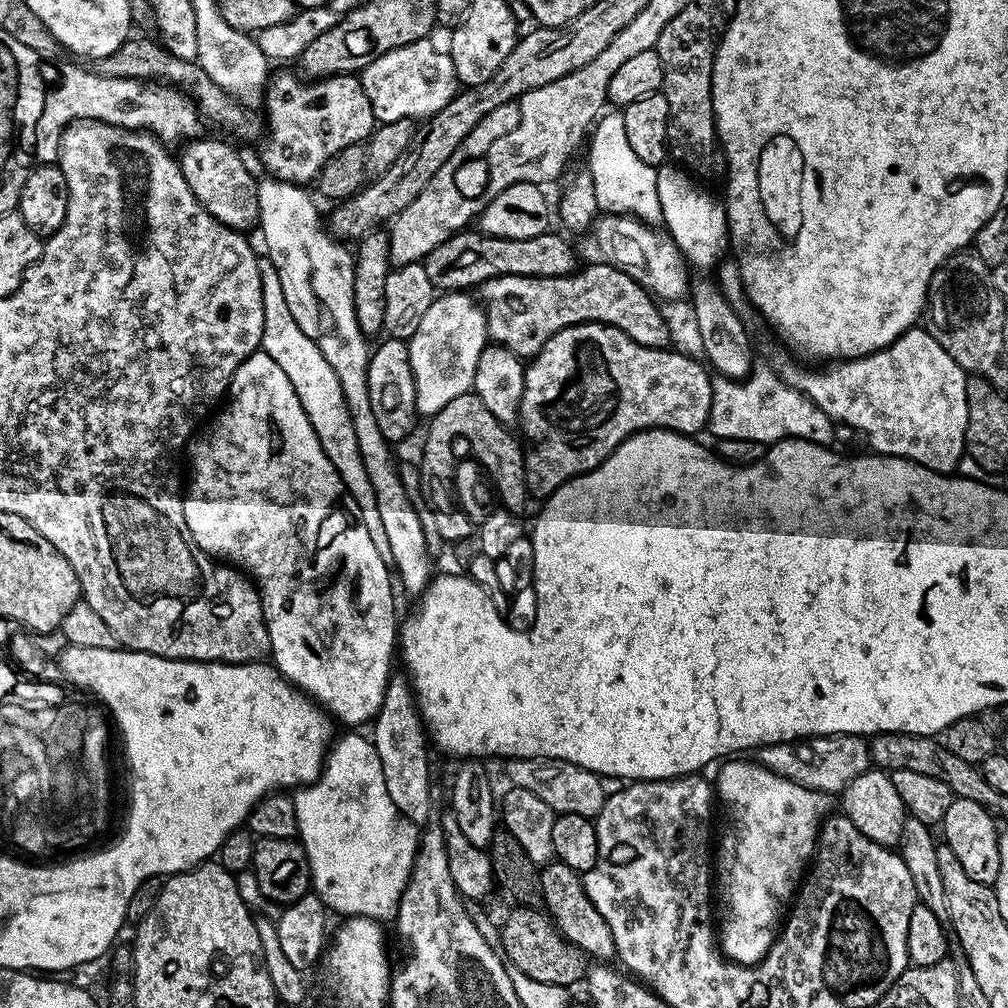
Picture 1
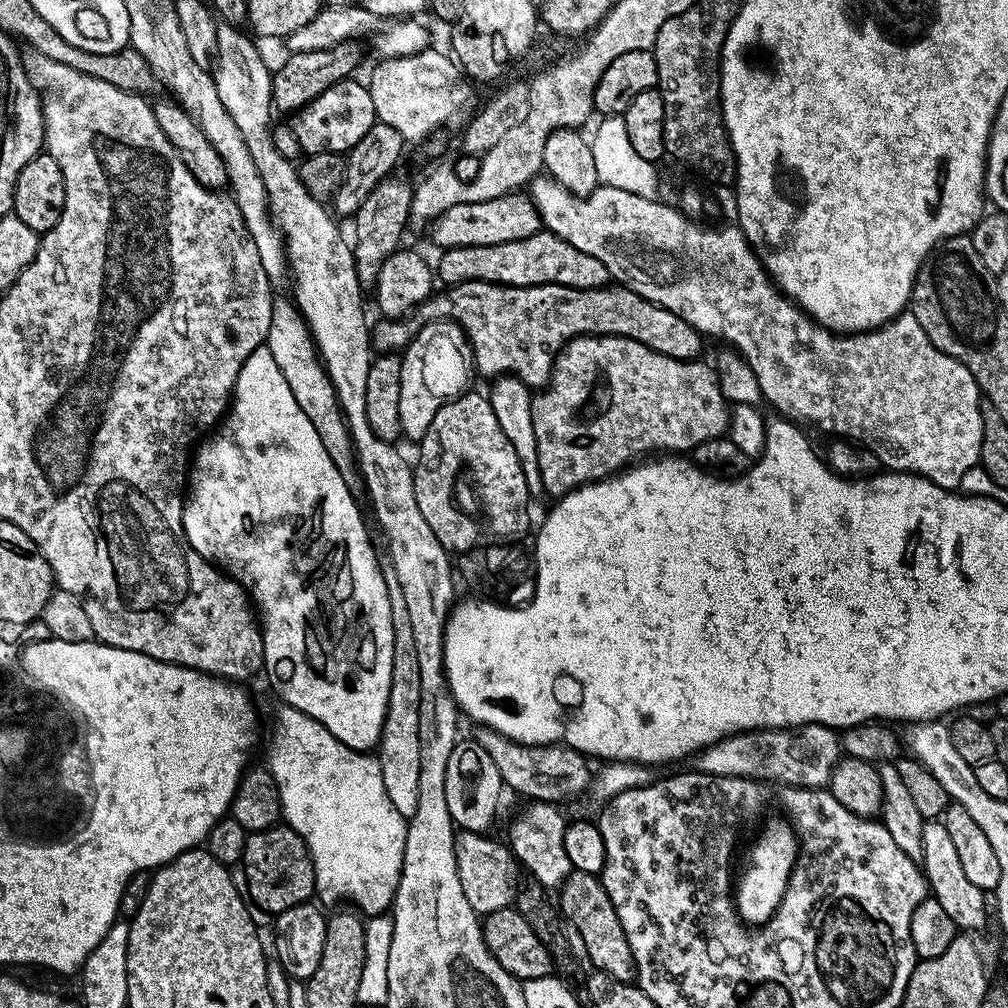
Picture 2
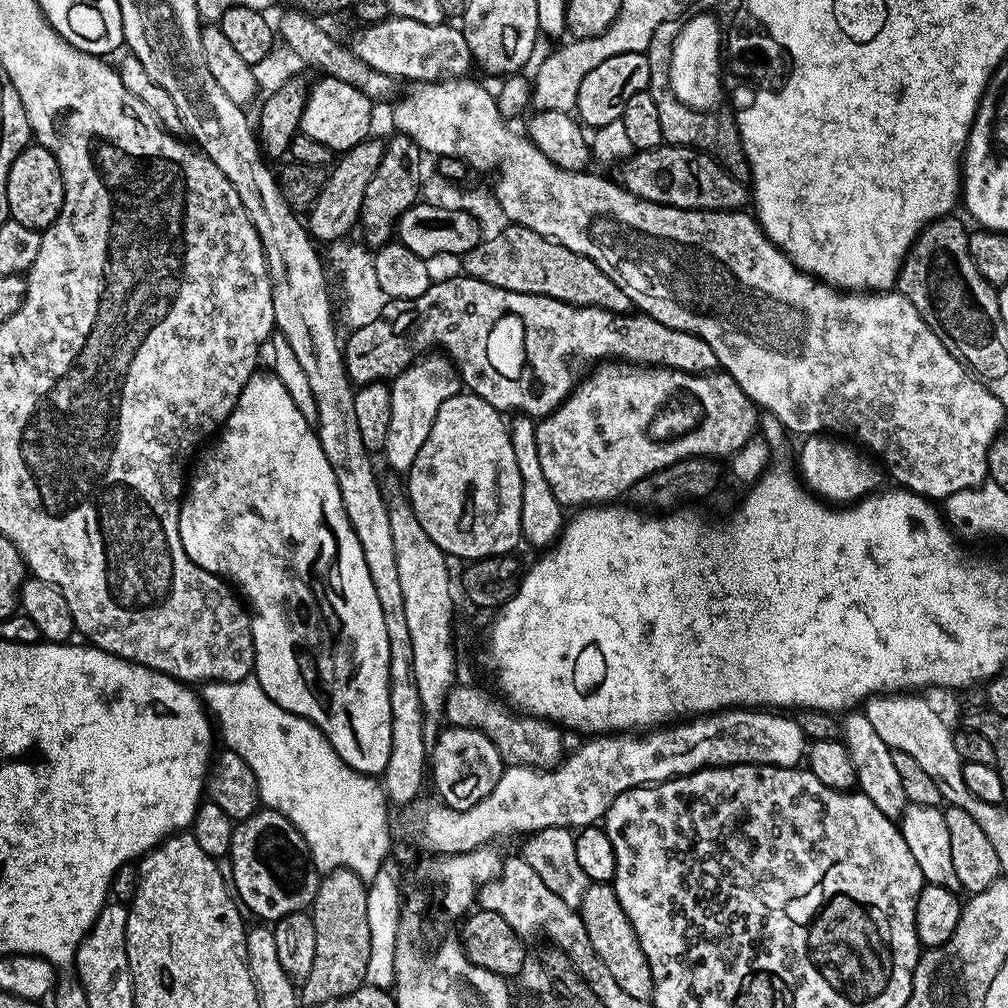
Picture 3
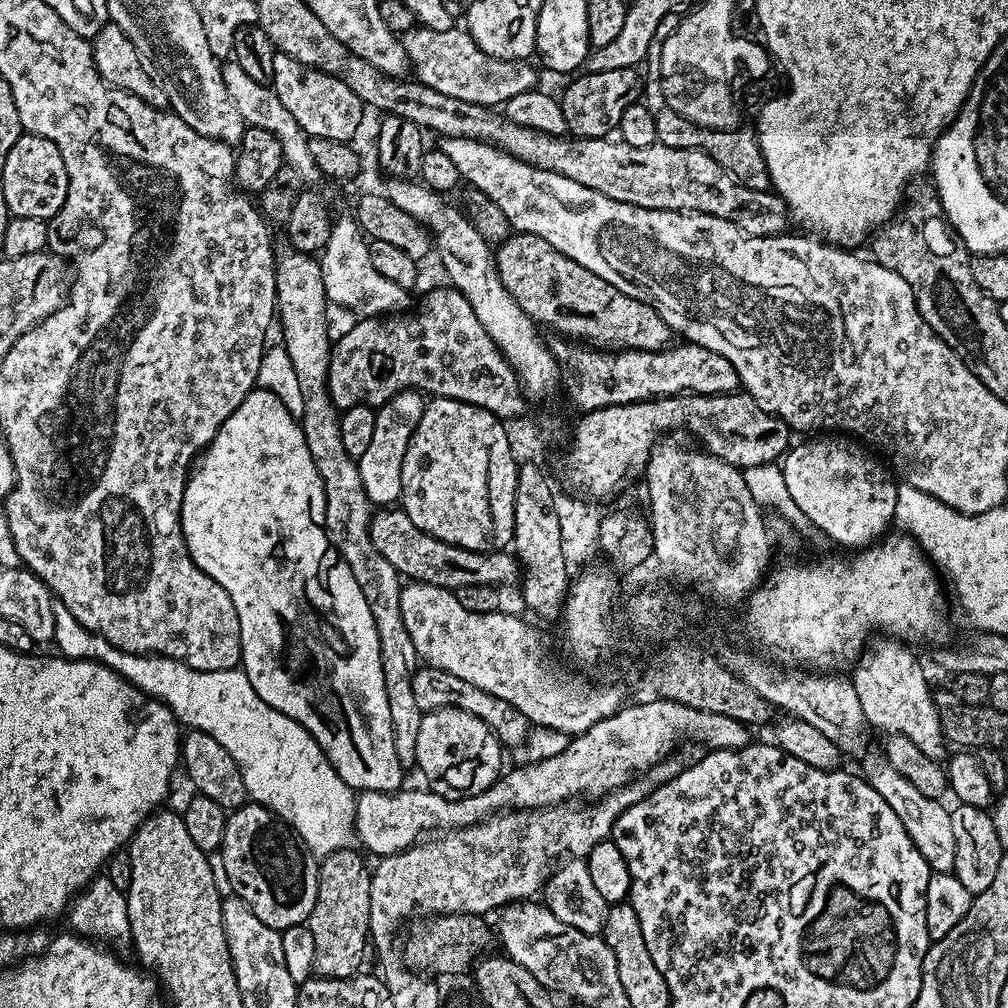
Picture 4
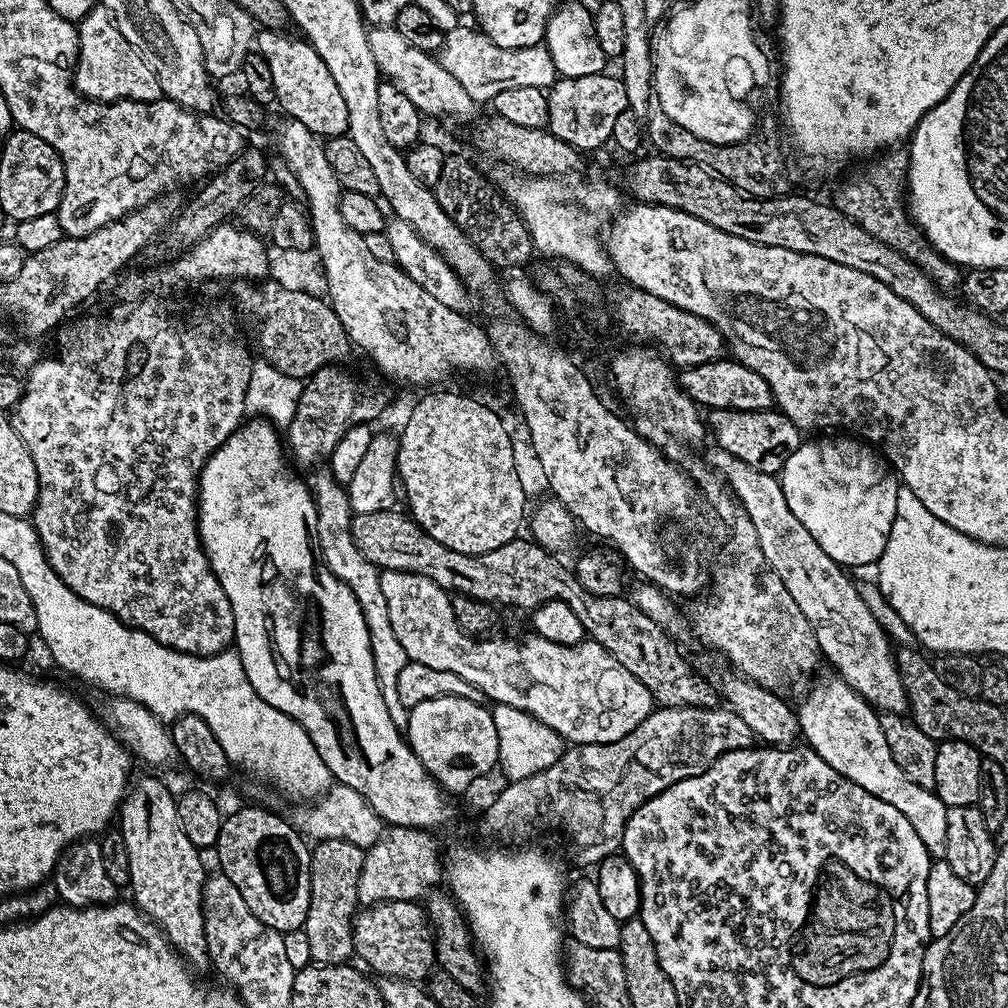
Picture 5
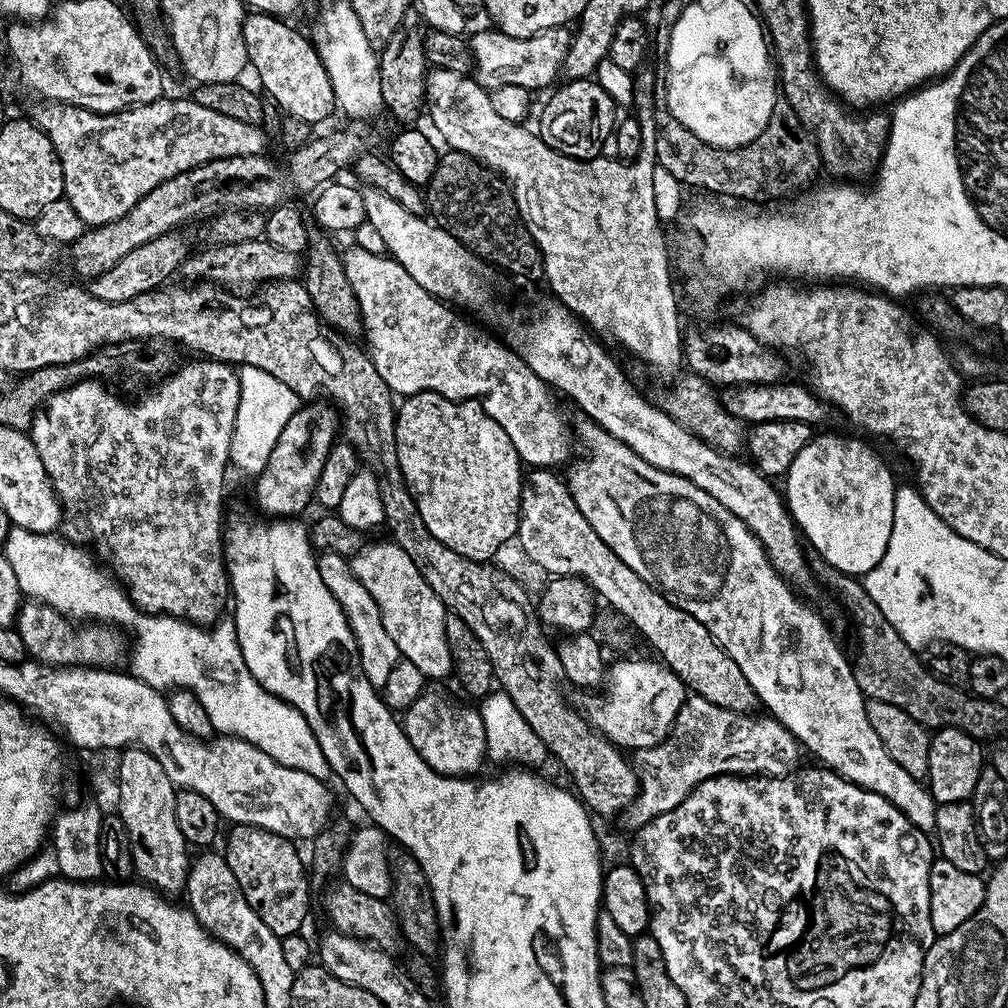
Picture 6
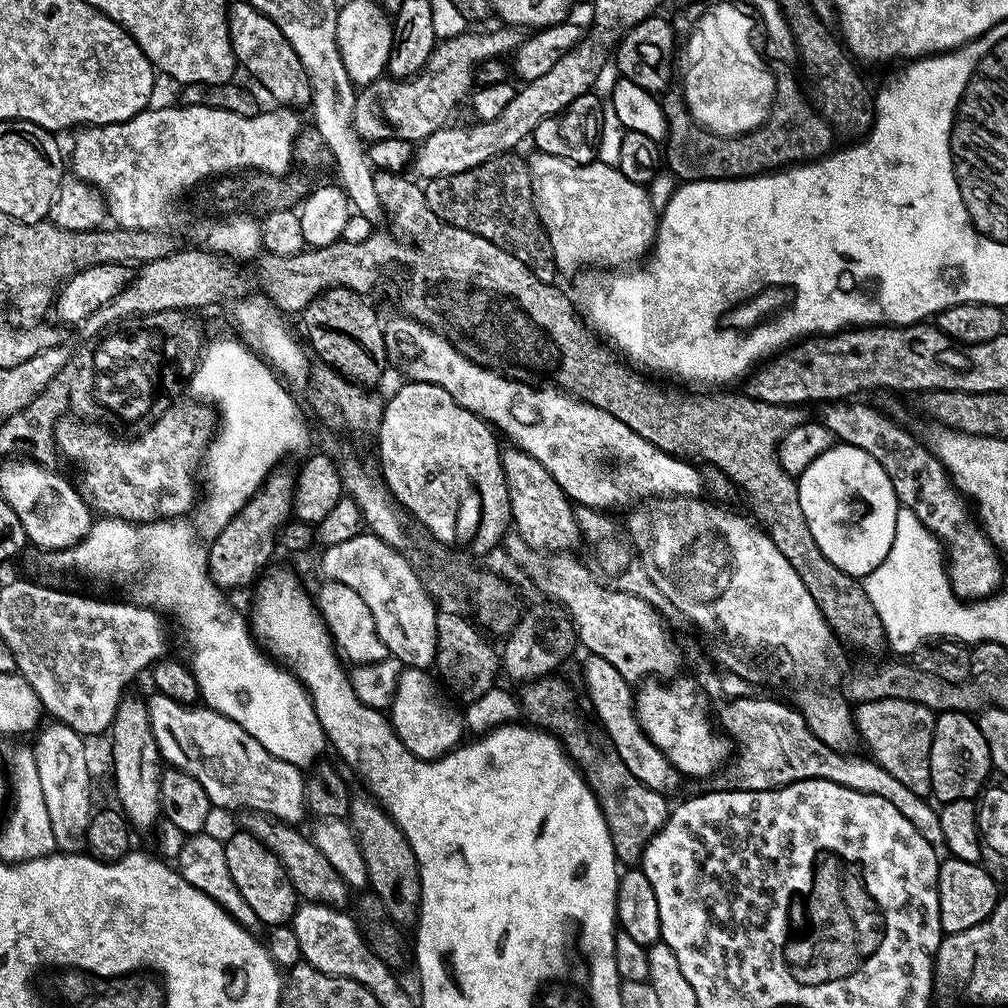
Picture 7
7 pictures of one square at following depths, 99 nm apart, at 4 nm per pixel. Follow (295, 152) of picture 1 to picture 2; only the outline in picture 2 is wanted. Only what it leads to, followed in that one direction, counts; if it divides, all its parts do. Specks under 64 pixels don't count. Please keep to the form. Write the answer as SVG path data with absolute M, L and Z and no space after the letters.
M356 78L341 80L340 83L330 86L330 90L326 90L318 98L314 98L305 108L300 109L291 117L290 127L294 138L298 138L298 146L301 153L309 156L322 154L323 152L338 152L347 154L368 131L373 124L377 123L376 111L374 110L374 102L372 95L368 93L367 87L363 83L359 84Z

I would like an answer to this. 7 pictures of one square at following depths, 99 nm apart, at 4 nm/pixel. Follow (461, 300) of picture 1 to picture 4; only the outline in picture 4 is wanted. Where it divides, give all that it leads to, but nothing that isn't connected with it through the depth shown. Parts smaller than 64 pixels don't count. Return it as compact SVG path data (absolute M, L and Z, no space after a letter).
M415 390L394 394L376 409L374 435L366 454L358 458L362 486L368 500L374 506L392 506L402 494L402 460L406 458L406 446L424 413L425 397Z

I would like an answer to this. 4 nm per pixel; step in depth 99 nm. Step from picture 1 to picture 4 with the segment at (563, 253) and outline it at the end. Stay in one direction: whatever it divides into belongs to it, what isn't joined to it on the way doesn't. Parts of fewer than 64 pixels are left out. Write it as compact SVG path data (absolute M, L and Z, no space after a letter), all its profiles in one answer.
M529 232L509 235L495 249L494 259L501 282L514 302L539 325L545 324L564 336L589 340L589 345L604 350L659 352L669 347L674 333L646 302L622 294L618 286L610 286L606 278L598 278L586 266L578 266L574 258L566 258L550 242Z

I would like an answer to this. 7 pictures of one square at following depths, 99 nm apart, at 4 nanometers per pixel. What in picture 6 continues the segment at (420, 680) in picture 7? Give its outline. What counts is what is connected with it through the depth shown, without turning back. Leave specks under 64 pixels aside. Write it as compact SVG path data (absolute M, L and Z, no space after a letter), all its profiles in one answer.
M430 688L405 709L402 727L419 756L440 775L470 776L485 763L485 730L480 711L473 705L462 704Z

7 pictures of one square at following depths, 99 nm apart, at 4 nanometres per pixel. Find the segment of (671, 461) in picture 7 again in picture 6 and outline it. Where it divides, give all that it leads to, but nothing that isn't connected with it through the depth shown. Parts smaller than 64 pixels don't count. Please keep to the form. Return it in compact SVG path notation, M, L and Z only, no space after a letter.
M349 246L343 249L342 259L354 298L358 298L364 323L362 336L368 339L366 351L374 362L374 370L382 374L382 382L392 393L407 398L419 392L436 392L448 400L475 400L483 412L506 430L525 465L552 470L557 467L555 464L569 463L574 440L569 425L564 425L556 409L553 389L503 339L484 337L445 301L422 290L387 254L379 256Z

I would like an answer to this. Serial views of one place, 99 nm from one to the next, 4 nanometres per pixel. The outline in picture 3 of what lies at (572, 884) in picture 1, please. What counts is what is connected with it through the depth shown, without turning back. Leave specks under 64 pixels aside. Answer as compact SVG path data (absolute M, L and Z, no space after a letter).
M589 883L578 911L586 926L590 946L594 946L594 954L602 958L614 982L618 982L618 986L622 986L630 998L651 1001L654 978L650 974L650 962L646 962L646 954L642 954L638 934L634 934L634 926L630 926L630 918L626 918L626 912L622 910L611 883Z

